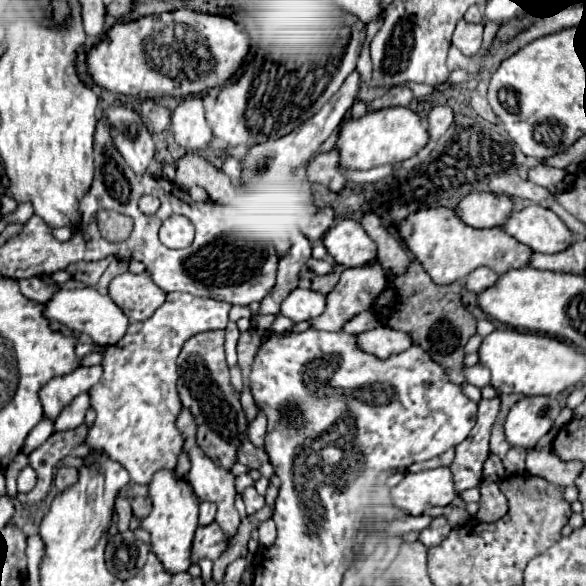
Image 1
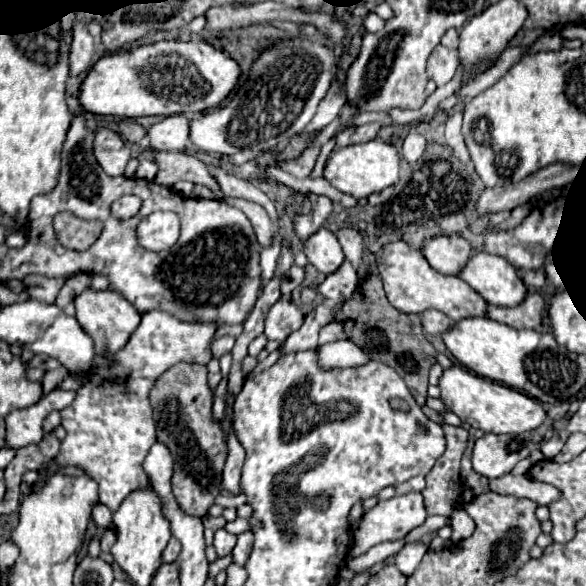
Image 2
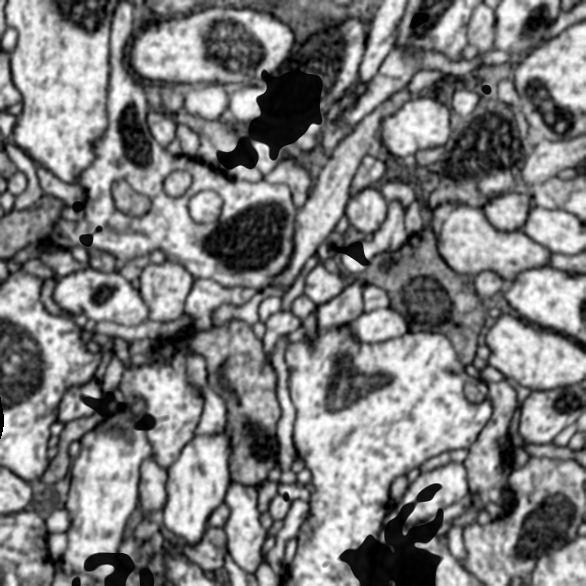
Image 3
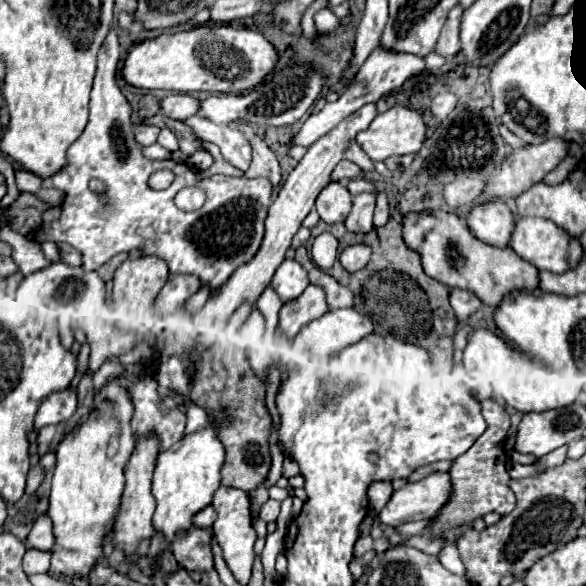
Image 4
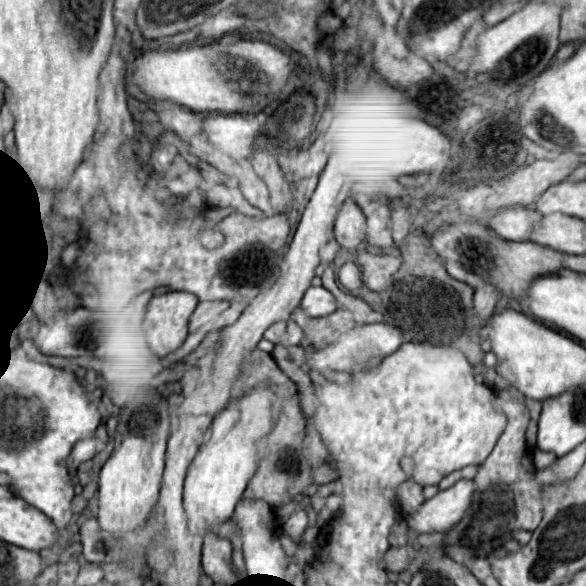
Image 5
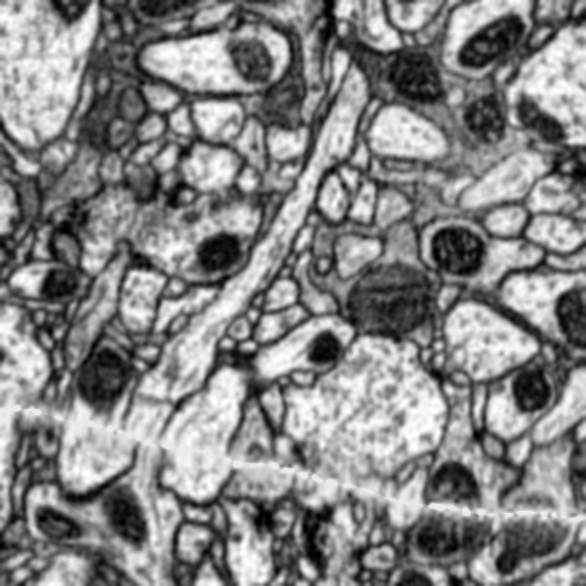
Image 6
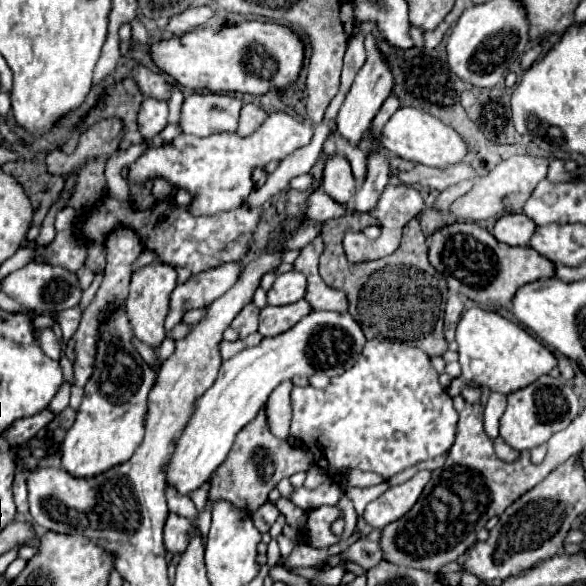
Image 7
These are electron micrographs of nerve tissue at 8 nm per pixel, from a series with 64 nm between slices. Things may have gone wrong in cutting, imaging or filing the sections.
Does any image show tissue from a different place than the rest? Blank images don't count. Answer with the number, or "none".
none

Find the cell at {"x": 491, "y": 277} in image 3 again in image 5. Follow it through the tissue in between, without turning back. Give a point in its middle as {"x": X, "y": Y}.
{"x": 485, "y": 300}

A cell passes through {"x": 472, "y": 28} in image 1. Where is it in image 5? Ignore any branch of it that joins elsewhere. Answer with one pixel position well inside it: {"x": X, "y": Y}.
{"x": 463, "y": 61}

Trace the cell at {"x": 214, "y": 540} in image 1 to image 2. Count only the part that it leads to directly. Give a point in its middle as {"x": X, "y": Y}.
{"x": 166, "y": 585}

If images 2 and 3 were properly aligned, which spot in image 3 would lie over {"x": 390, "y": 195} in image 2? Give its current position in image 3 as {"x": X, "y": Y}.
{"x": 439, "y": 151}

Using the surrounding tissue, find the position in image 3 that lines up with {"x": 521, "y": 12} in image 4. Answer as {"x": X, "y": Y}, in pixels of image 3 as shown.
{"x": 550, "y": 15}

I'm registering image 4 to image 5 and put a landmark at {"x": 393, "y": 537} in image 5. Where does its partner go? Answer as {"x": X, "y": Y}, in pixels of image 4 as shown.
{"x": 358, "y": 531}

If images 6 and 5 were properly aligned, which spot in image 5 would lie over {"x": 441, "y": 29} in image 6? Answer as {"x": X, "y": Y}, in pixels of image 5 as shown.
{"x": 466, "y": 51}

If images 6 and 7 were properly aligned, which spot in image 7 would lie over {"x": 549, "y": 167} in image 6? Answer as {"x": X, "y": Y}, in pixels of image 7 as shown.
{"x": 547, "y": 172}

